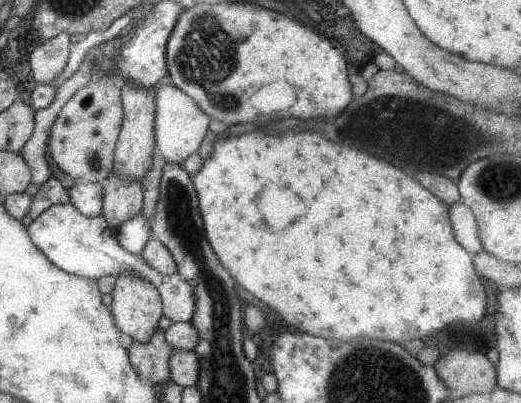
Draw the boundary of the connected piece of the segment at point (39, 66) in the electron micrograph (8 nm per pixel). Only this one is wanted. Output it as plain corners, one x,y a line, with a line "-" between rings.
58,33
39,43
29,53
28,64
36,84
48,84
63,71
69,48
72,47
69,39
68,33

